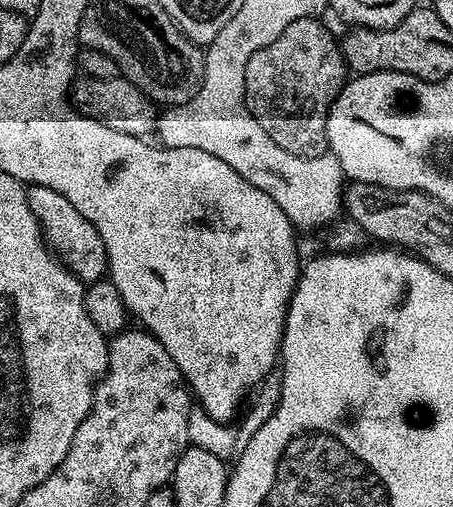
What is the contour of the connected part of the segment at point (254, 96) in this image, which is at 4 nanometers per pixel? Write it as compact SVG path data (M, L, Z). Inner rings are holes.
M298 18L298 22L290 22L282 34L278 34L266 46L262 46L254 54L250 54L250 62L246 62L246 94L248 109L254 118L282 146L282 150L290 150L290 154L298 154L306 158L321 156L329 151L326 122L332 103L344 89L350 76L350 69L340 53L337 37L332 37L330 29L320 18Z

